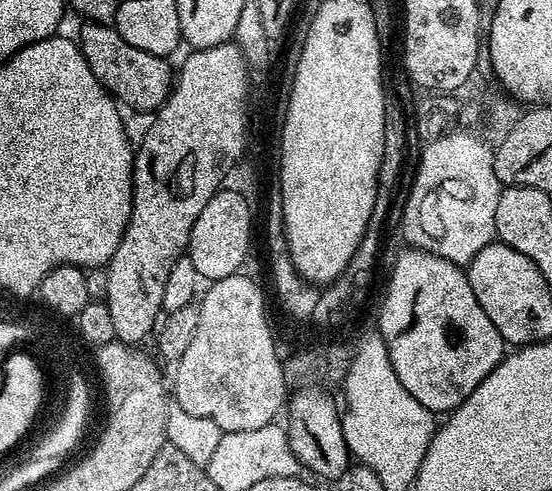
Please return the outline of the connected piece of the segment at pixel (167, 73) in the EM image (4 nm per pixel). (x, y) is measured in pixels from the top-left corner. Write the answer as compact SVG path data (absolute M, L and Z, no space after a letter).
M85 22L80 31L78 46L82 57L86 57L86 65L90 65L90 73L108 90L113 99L125 108L133 107L136 111L155 113L168 100L174 82L174 67L162 55L142 53L142 49L134 49L134 45L126 45L116 32L115 26L107 23Z

